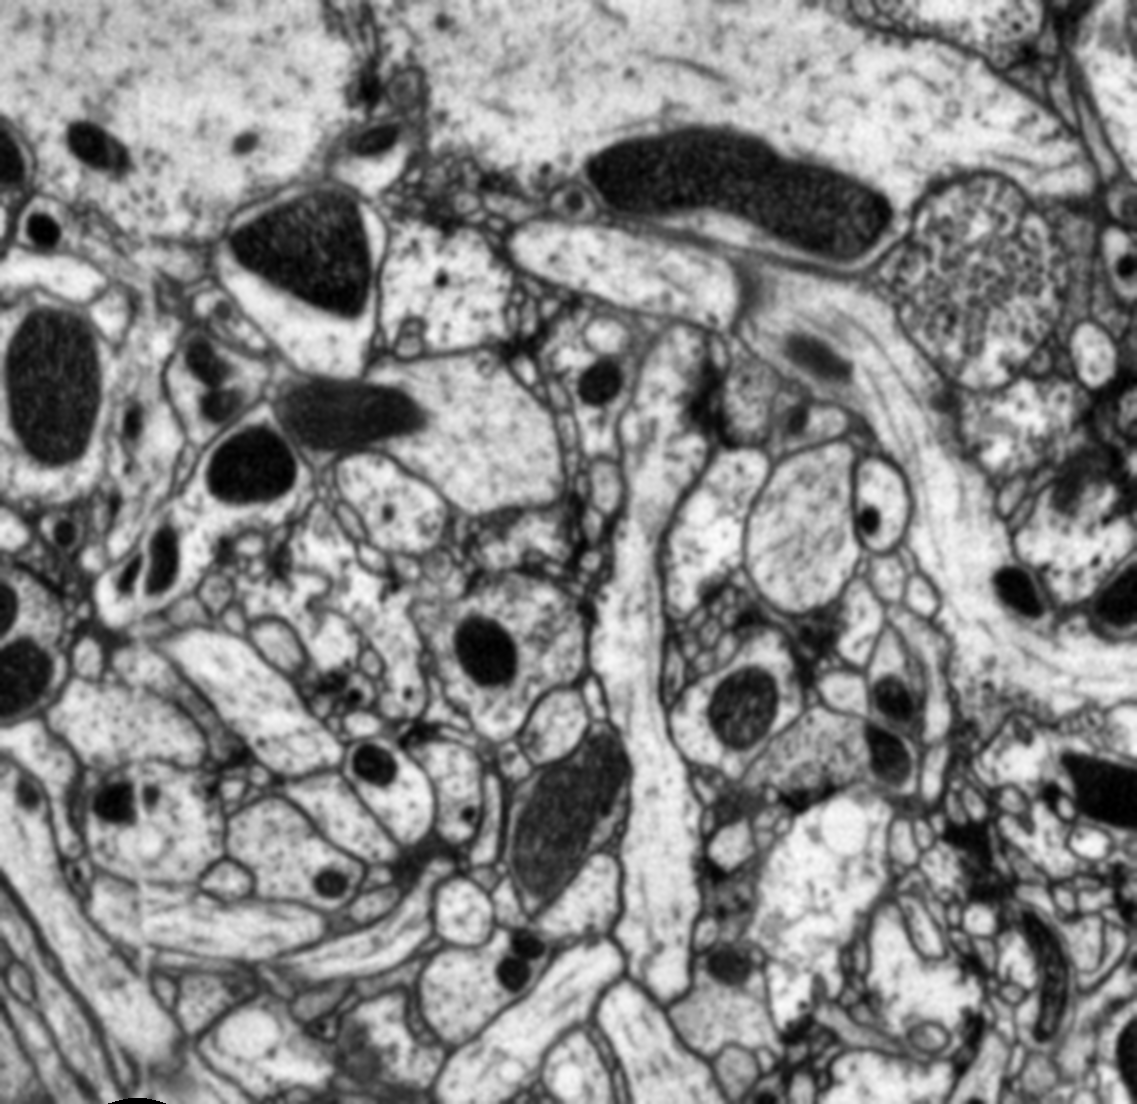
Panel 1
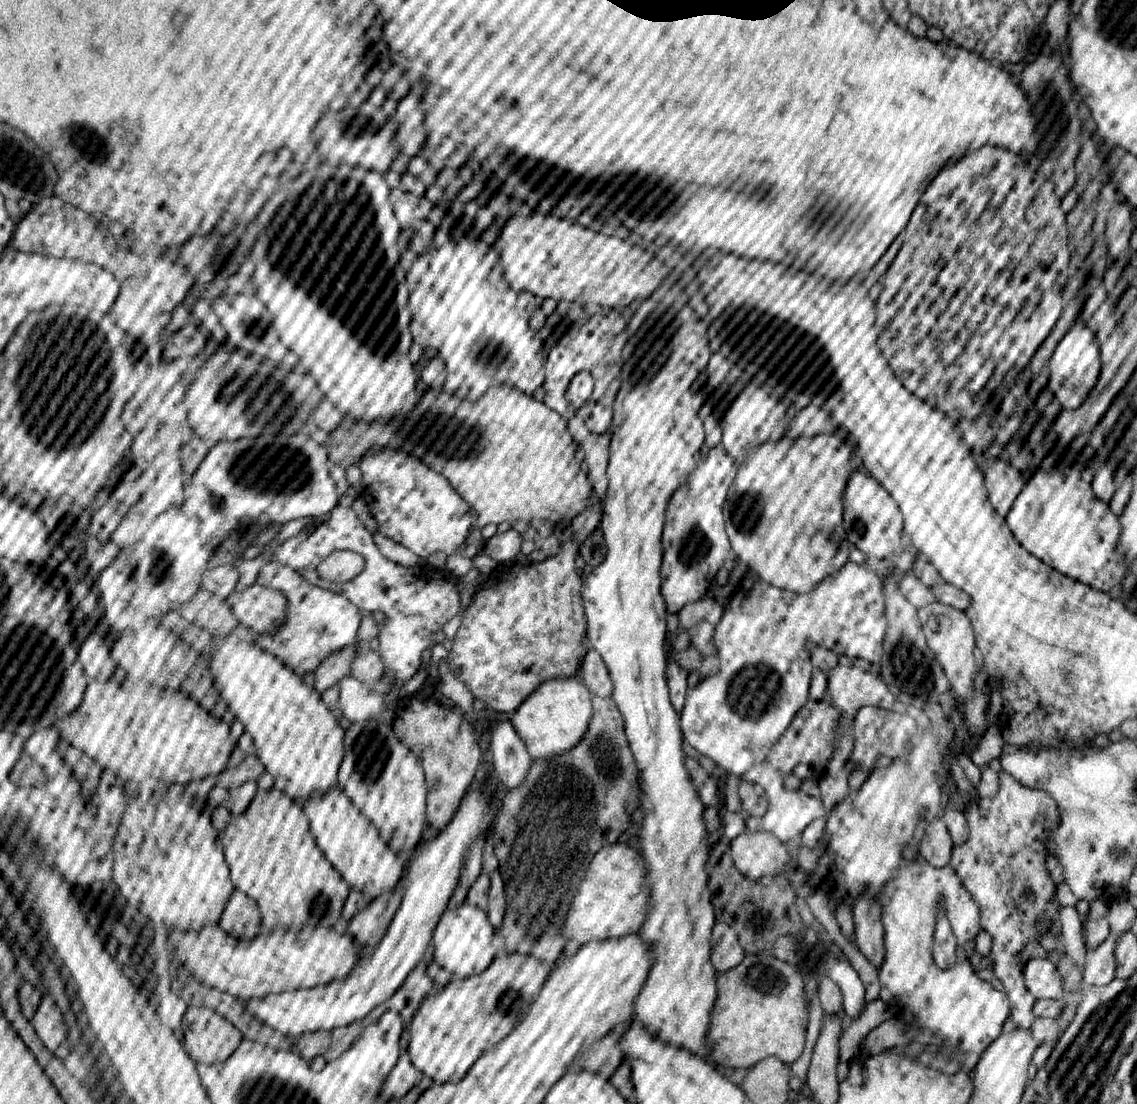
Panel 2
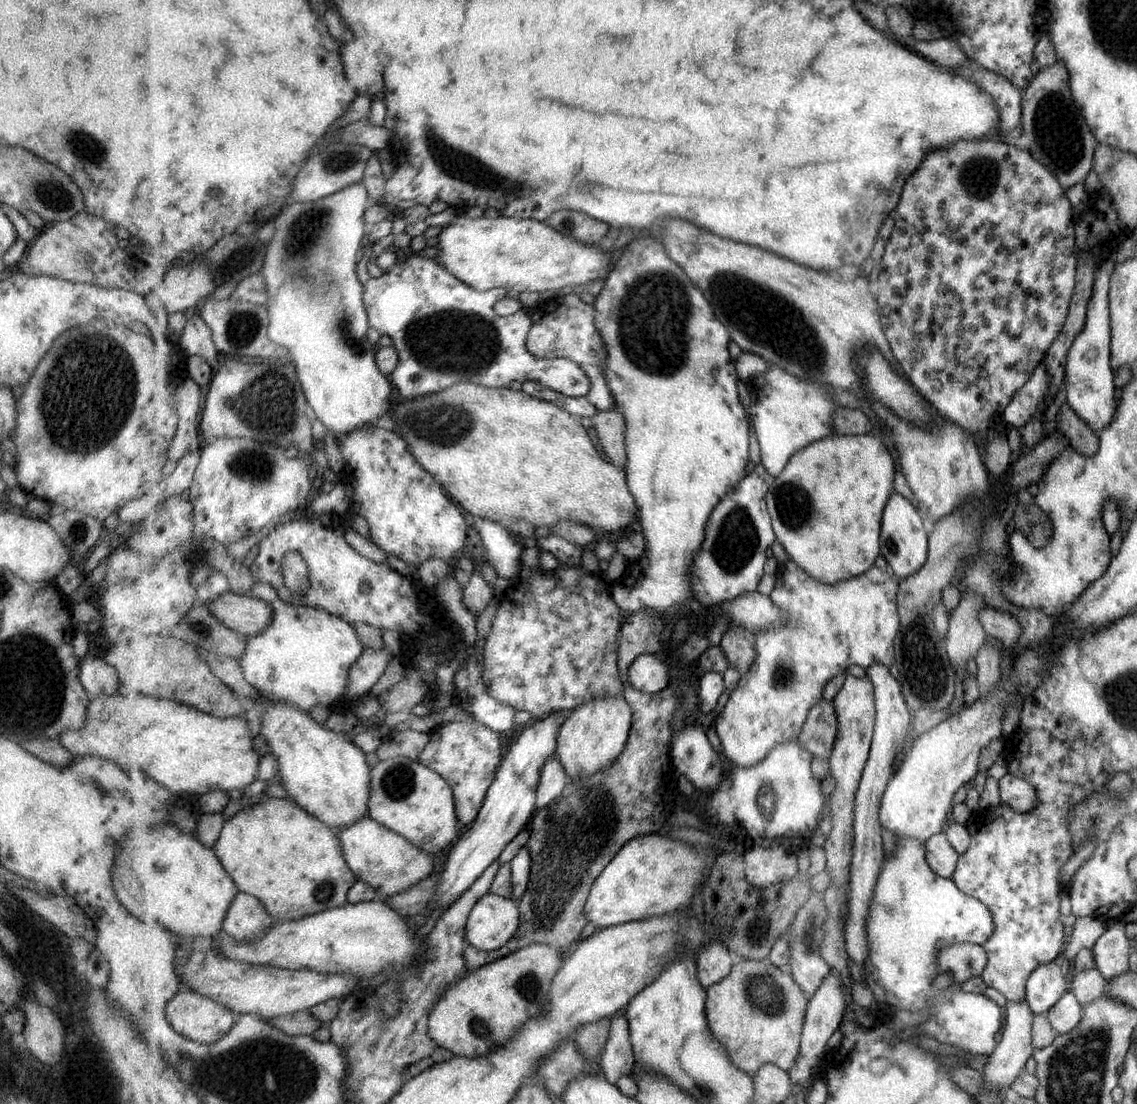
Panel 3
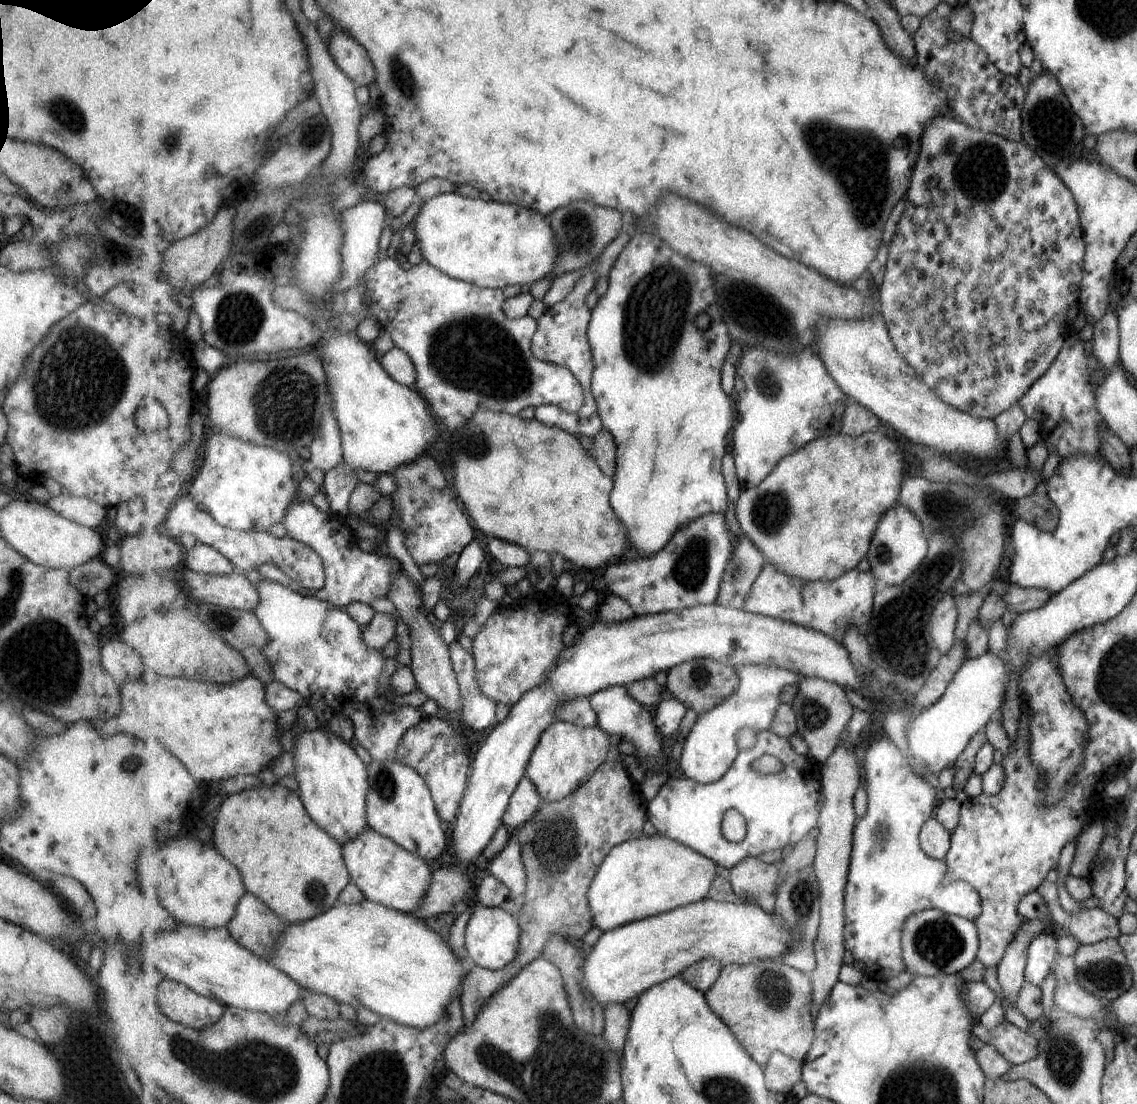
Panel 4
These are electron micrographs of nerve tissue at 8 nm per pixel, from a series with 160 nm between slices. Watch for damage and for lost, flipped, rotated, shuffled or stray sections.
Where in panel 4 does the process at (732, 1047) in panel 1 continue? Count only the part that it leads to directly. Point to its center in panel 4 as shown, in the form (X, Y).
(782, 1074)

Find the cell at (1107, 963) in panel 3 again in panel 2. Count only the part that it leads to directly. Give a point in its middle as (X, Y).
(1128, 954)

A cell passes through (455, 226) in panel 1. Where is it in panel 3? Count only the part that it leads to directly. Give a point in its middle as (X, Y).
(449, 339)

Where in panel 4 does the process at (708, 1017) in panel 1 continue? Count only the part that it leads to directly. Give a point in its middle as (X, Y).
(769, 1006)

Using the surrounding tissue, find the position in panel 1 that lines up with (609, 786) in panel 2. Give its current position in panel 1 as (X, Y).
(606, 796)

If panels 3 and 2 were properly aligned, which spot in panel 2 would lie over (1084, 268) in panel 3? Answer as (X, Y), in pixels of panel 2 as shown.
(1077, 261)

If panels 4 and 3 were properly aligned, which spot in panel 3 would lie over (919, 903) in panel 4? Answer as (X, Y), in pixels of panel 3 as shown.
(926, 920)

